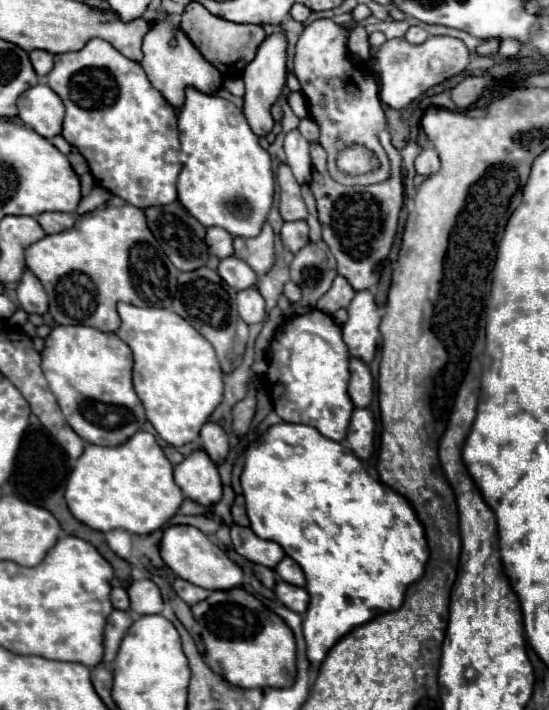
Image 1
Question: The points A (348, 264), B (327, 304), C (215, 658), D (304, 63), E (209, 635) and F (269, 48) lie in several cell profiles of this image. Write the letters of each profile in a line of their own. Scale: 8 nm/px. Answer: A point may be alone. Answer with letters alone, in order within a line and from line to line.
A
B
C E
D
F

